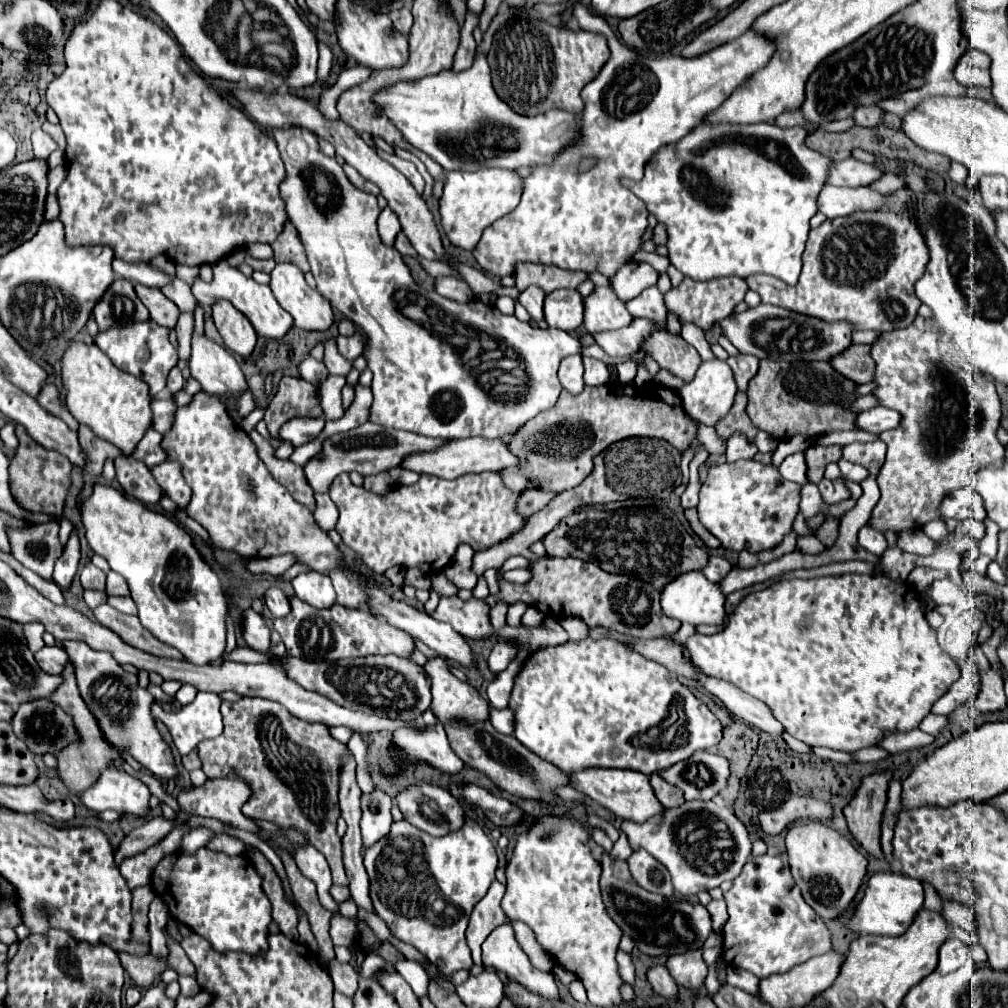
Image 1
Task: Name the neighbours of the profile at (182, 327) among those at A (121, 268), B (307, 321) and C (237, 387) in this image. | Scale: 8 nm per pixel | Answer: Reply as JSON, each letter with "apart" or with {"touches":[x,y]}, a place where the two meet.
{"A":"apart","B":"apart","C":{"touches":[190,346]}}

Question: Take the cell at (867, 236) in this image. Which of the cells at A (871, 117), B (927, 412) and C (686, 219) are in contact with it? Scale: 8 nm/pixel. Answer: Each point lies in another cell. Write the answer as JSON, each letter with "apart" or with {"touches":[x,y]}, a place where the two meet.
{"A":"apart","B":{"touches":[899,328]},"C":{"touches":[782,279]}}

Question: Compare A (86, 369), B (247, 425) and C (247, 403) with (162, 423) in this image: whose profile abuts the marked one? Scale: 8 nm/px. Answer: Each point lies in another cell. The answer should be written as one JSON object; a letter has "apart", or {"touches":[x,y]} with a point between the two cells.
{"A":{"touches":[151,412]},"B":"apart","C":"apart"}

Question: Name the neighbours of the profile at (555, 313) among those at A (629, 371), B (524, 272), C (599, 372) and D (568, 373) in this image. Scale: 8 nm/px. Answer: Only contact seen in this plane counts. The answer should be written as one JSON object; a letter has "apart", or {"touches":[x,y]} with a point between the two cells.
{"A":"apart","B":{"touches":[561,288]},"C":"apart","D":"apart"}

